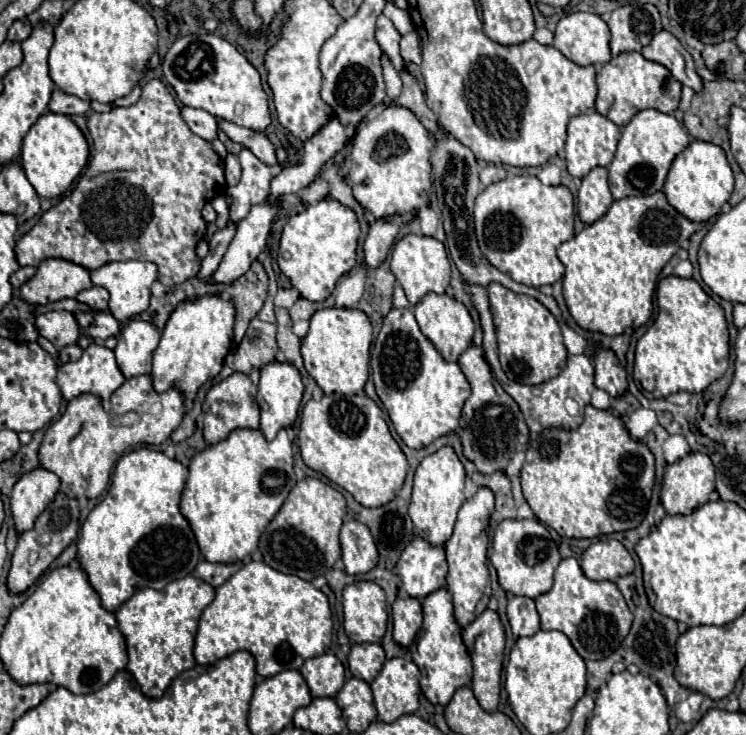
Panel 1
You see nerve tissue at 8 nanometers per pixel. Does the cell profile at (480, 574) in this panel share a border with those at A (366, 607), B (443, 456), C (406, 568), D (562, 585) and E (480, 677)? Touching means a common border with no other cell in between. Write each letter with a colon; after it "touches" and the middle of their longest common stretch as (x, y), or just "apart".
A: apart
B: touches (455, 522)
C: touches (447, 566)
D: apart
E: touches (474, 618)

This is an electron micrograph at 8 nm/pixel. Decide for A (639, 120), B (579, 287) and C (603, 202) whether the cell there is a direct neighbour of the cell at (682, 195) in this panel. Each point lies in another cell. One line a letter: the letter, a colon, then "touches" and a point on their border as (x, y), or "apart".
A: touches (671, 164)
B: touches (679, 212)
C: apart

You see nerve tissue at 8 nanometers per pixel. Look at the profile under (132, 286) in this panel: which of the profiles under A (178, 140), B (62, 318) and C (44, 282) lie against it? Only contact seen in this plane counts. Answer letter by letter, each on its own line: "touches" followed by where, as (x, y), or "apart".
A: touches (128, 260)
B: apart
C: touches (90, 278)

